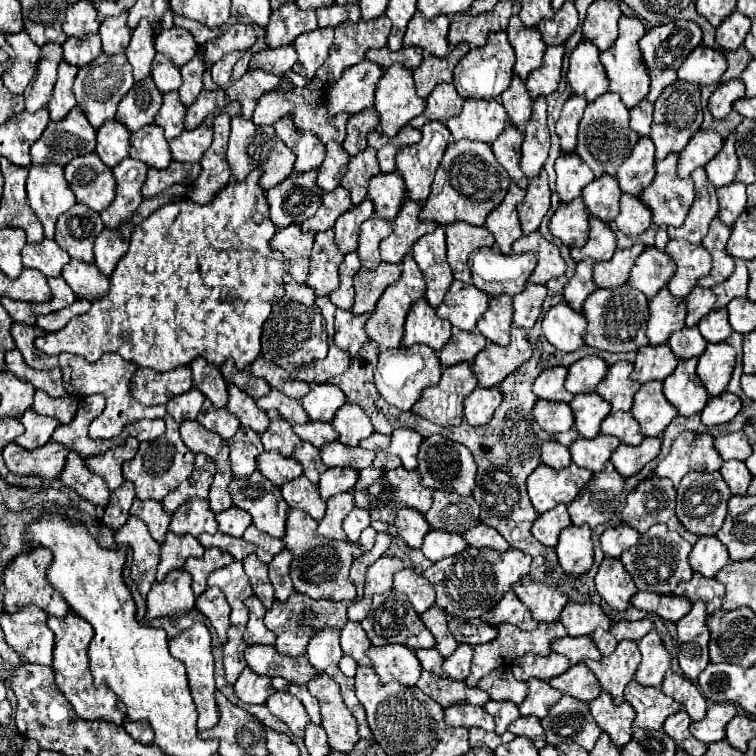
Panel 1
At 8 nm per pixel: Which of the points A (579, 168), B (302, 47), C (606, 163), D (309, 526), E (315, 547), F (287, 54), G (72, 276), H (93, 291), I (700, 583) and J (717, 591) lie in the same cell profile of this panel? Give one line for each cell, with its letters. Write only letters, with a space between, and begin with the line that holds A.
A
B
C
D E
F
G H
I J

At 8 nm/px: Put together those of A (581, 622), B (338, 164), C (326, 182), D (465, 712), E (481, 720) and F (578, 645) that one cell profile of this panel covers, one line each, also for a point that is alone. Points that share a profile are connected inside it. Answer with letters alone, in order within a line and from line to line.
A
B C
D E
F

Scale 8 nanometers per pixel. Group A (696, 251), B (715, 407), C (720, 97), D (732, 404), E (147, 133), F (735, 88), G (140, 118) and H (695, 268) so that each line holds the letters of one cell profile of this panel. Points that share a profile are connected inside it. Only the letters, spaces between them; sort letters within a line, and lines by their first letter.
A H
B D
C F
E
G

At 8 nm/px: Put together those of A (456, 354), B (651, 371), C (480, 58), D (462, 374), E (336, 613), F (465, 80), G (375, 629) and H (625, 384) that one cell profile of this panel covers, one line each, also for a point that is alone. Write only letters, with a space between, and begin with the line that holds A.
A
B
C F
D
E
G
H

